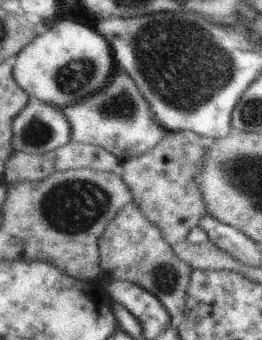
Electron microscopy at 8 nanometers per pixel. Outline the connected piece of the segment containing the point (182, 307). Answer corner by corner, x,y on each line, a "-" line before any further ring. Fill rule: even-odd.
132,202
132,204
125,206
118,212
116,218
108,225
100,242
98,242
98,252
102,252
104,273
108,279
132,281
143,286
162,301
162,304
168,309
174,320
183,318
188,308
187,296
194,269
176,254
173,245
165,239
161,226
156,226
139,205

